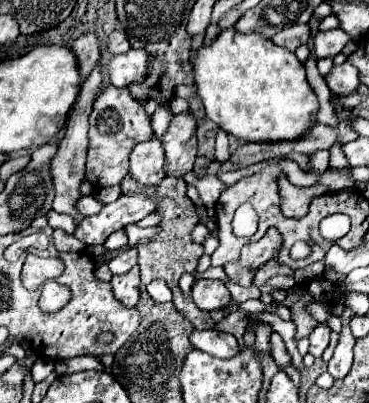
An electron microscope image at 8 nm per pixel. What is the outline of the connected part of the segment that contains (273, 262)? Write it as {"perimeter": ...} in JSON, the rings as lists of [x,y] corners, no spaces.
{"perimeter":[[[278,251],[274,253],[274,257],[270,259],[270,263],[266,263],[266,265],[262,265],[256,271],[256,277],[254,277],[254,285],[264,285],[270,277],[274,277],[274,275],[292,275],[294,271],[290,269],[290,267],[286,267],[286,265],[278,265]]]}

